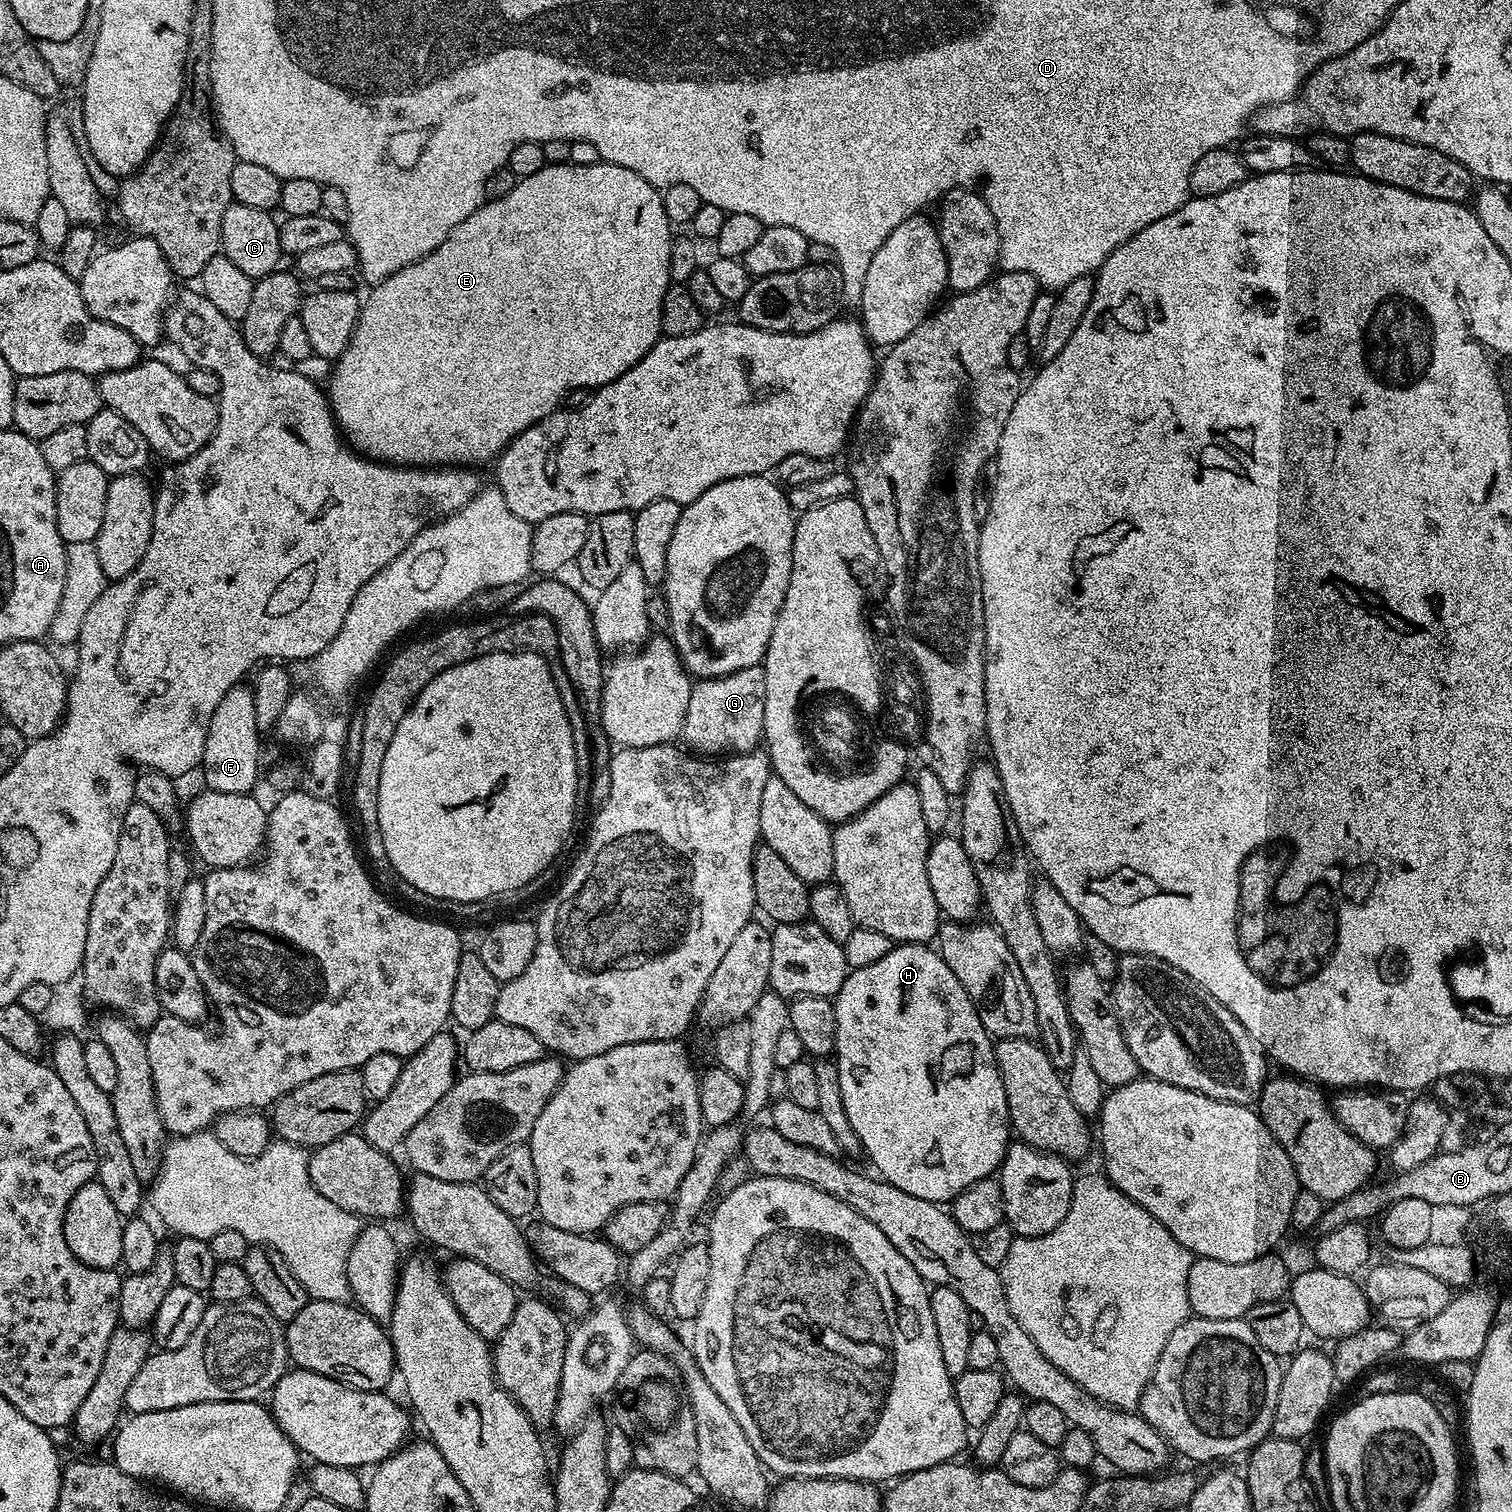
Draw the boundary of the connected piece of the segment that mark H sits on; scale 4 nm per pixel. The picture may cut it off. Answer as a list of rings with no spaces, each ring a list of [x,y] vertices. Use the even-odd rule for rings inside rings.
[[[897,943],[886,954],[886,958],[878,958],[871,966],[862,966],[849,971],[842,982],[840,993],[834,997],[836,1006],[836,1050],[834,1059],[838,1070],[838,1082],[842,1086],[842,1106],[846,1106],[846,1118],[850,1118],[850,1126],[854,1126],[854,1134],[858,1134],[863,1155],[872,1159],[883,1179],[889,1184],[898,1186],[898,1190],[906,1190],[906,1194],[914,1194],[914,1198],[926,1198],[941,1206],[955,1200],[962,1190],[966,1190],[974,1182],[987,1180],[999,1169],[1010,1143],[1010,1121],[1006,1090],[996,1065],[996,1049],[993,1037],[982,1026],[982,1018],[978,1018],[978,1010],[962,990],[962,982],[954,978],[954,970],[946,966],[939,951],[928,944]]]

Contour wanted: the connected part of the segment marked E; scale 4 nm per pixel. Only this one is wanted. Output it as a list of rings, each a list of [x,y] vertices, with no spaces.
[[[603,162],[594,166],[578,166],[577,164],[570,163],[545,163],[544,168],[538,170],[538,174],[519,177],[514,190],[510,190],[510,194],[506,194],[506,198],[485,200],[483,204],[474,210],[474,214],[470,214],[470,218],[466,218],[466,222],[458,222],[458,226],[454,226],[454,230],[450,230],[450,234],[446,238],[446,242],[442,242],[442,246],[438,246],[433,252],[426,254],[418,262],[414,262],[410,266],[406,266],[402,270],[390,274],[369,291],[372,293],[368,297],[366,295],[363,297],[360,306],[360,317],[356,323],[355,330],[352,332],[350,342],[343,354],[331,365],[332,377],[329,378],[328,384],[326,383],[328,405],[332,408],[333,416],[336,417],[336,427],[340,429],[344,439],[348,441],[355,451],[359,452],[362,456],[368,457],[370,460],[379,460],[382,464],[411,466],[413,468],[477,466],[476,464],[488,463],[488,465],[491,465],[515,436],[522,434],[530,426],[539,424],[549,414],[557,411],[565,403],[565,396],[568,392],[575,388],[595,390],[601,388],[604,384],[609,384],[618,378],[622,378],[622,374],[626,374],[626,370],[634,367],[656,345],[657,340],[661,339],[662,329],[660,327],[660,319],[662,318],[662,302],[670,287],[670,246],[672,245],[673,235],[674,228],[666,218],[666,210],[662,206],[661,193],[650,182],[646,182],[646,178],[634,174],[634,170],[626,170],[626,166],[605,164]]]

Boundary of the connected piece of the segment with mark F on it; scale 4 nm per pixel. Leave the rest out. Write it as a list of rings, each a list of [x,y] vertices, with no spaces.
[[[237,686],[231,688],[218,702],[218,710],[214,710],[214,718],[210,718],[210,730],[206,730],[206,750],[204,751],[204,762],[202,773],[209,789],[213,792],[222,794],[242,794],[251,793],[252,787],[256,784],[256,779],[261,779],[262,768],[260,772],[260,740],[262,734],[258,730],[258,722],[254,718],[254,694],[251,687]]]

